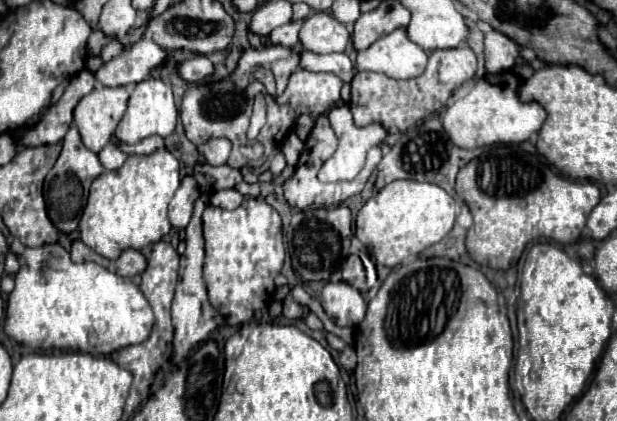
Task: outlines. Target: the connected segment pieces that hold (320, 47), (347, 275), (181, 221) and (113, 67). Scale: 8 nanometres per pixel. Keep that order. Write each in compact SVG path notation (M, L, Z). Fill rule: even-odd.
M312 13L304 19L300 31L300 43L304 49L314 53L334 53L344 51L348 41L348 29L330 13Z
M352 254L342 265L342 280L356 287L358 291L366 291L366 271L362 267L360 257Z
M186 175L168 207L168 217L176 231L186 229L186 225L190 223L194 213L194 203L198 201L198 197L200 197L200 191L198 191L196 179L192 175Z
M140 39L118 57L110 59L96 71L96 81L106 87L136 85L160 69L168 59L168 53L150 39Z

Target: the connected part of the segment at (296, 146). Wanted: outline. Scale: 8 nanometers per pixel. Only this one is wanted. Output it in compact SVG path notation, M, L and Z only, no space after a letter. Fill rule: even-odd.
M290 133L286 139L284 139L284 145L282 145L282 153L286 155L286 161L288 165L296 165L300 153L302 153L302 141L298 139L296 133Z

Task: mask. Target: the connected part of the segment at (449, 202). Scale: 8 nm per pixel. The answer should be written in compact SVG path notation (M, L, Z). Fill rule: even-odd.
M408 179L392 181L358 211L356 237L368 251L372 251L376 263L396 267L408 259L408 253L418 255L426 247L444 239L454 227L454 217L456 201L442 187Z

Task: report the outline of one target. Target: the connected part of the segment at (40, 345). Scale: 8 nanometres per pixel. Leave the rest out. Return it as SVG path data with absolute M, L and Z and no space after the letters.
M54 243L24 251L24 265L14 275L16 287L6 301L3 331L14 341L32 349L70 349L90 355L110 355L116 349L136 345L148 339L154 325L154 313L142 291L128 279L110 273L98 263L72 263L68 251Z

